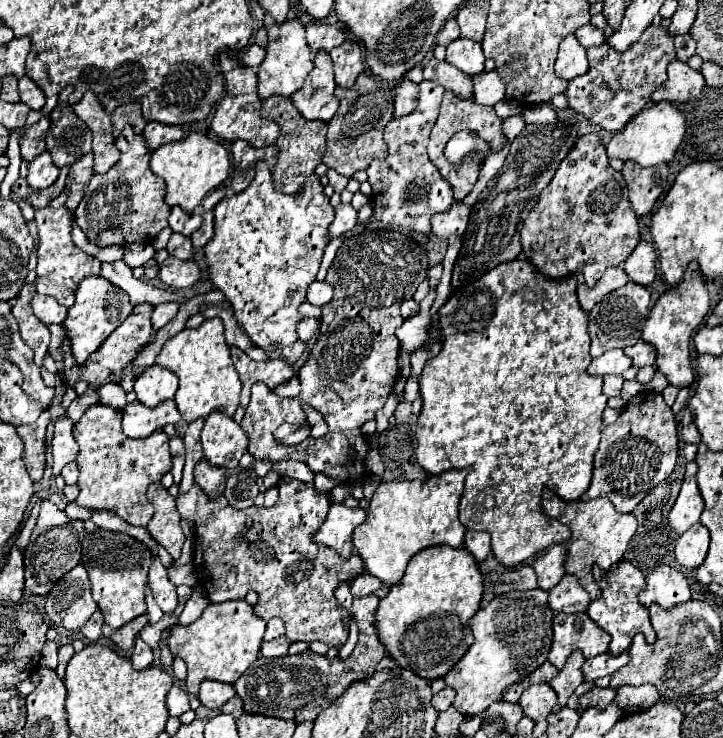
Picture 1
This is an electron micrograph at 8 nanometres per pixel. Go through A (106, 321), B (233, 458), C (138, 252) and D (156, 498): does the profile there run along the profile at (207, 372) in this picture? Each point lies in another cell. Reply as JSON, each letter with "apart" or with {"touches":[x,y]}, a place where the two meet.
{"A":"apart","B":{"touches":[220,413]},"C":"apart","D":"apart"}

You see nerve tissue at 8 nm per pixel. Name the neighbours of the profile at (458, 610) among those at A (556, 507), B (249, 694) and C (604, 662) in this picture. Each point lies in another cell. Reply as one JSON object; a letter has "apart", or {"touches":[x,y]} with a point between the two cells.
{"A":"apart","B":{"touches":[376,630]},"C":"apart"}

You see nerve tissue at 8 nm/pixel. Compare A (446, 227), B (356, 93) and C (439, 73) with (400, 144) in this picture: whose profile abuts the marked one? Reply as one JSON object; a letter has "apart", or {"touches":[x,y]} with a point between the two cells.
{"A":{"touches":[439,212]},"B":{"touches":[386,145]},"C":{"touches":[435,83]}}

